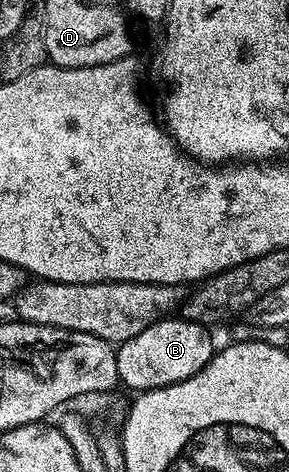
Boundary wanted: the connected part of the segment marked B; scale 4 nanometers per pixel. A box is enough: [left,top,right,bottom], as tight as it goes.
[116,318,213,393]

